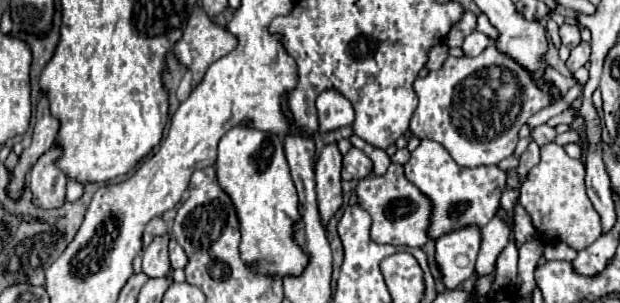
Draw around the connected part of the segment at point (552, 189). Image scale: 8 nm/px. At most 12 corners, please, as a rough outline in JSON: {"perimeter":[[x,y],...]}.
{"perimeter":[[541,146],[519,202],[541,244],[601,236],[585,166]]}

